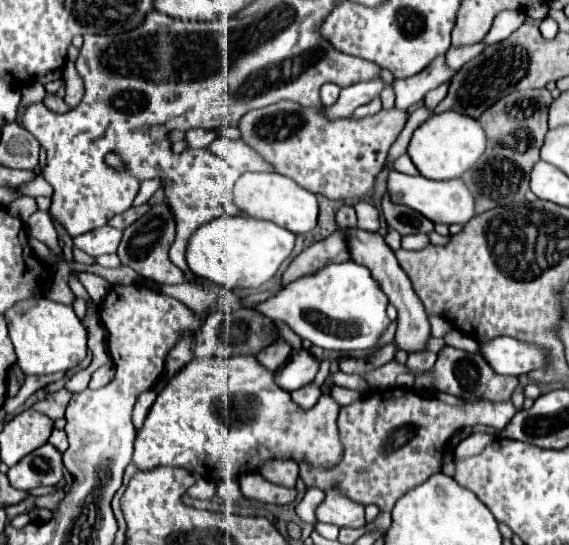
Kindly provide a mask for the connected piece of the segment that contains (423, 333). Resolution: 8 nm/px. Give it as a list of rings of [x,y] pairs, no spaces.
[[[358,227],[352,229],[342,229],[342,233],[346,235],[346,245],[350,251],[350,259],[358,265],[364,265],[370,269],[372,277],[378,281],[380,289],[386,293],[388,301],[398,309],[398,331],[396,331],[396,345],[406,351],[406,353],[418,353],[418,351],[426,351],[428,339],[430,339],[430,323],[428,323],[428,315],[424,311],[422,301],[418,301],[418,295],[412,289],[412,283],[408,279],[408,275],[404,273],[404,269],[398,265],[398,259],[394,255],[394,251],[386,245],[384,237],[380,233],[370,233],[370,231],[362,231]]]

